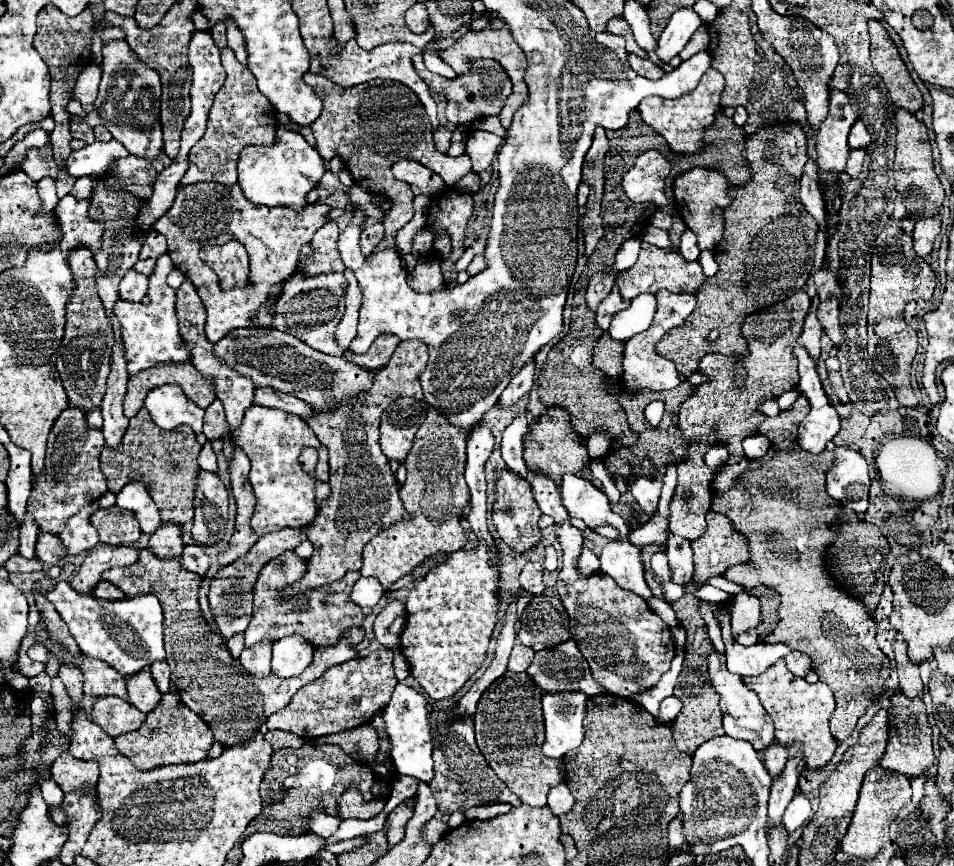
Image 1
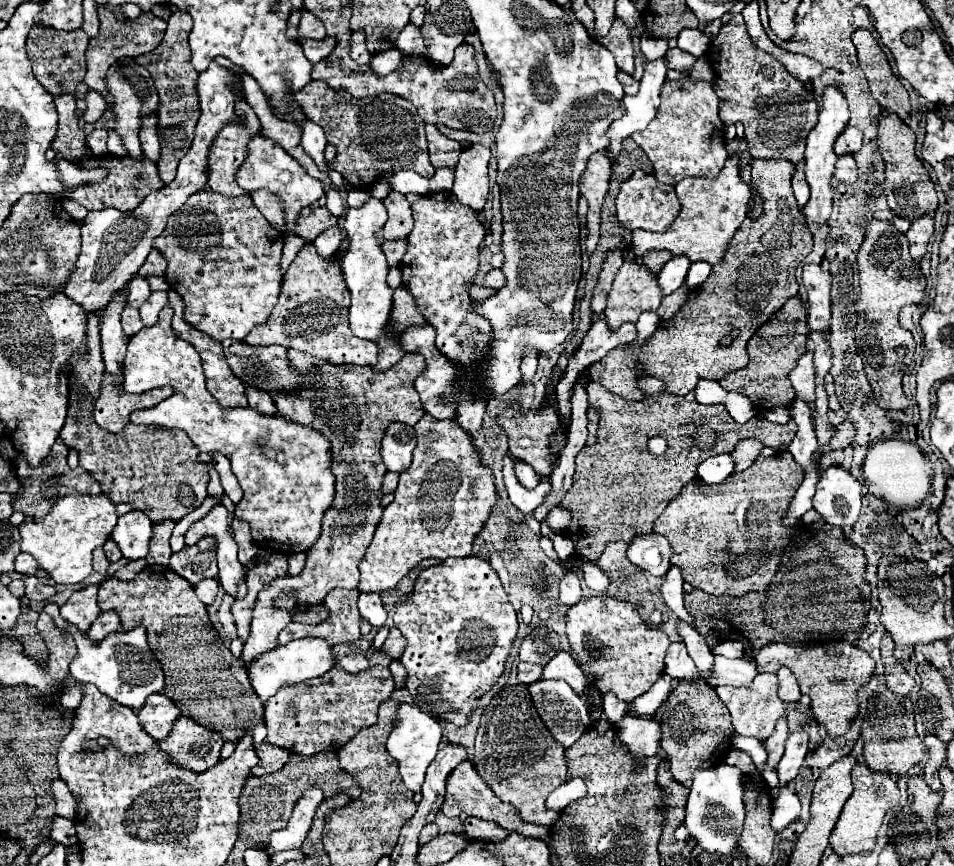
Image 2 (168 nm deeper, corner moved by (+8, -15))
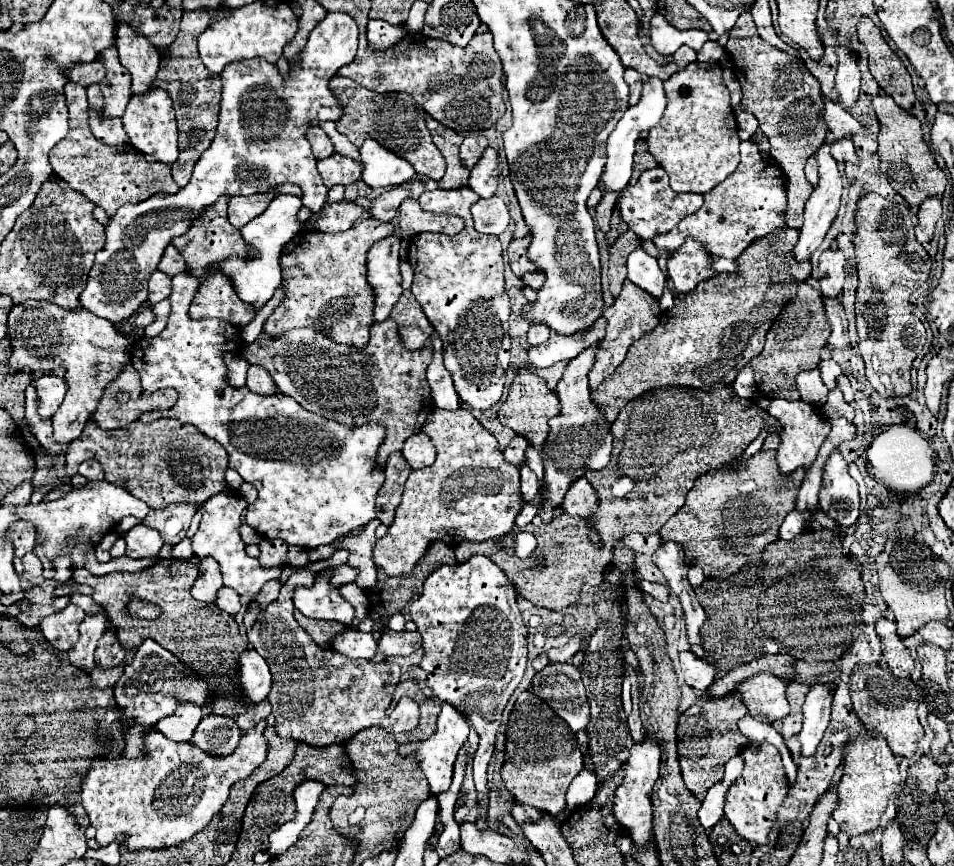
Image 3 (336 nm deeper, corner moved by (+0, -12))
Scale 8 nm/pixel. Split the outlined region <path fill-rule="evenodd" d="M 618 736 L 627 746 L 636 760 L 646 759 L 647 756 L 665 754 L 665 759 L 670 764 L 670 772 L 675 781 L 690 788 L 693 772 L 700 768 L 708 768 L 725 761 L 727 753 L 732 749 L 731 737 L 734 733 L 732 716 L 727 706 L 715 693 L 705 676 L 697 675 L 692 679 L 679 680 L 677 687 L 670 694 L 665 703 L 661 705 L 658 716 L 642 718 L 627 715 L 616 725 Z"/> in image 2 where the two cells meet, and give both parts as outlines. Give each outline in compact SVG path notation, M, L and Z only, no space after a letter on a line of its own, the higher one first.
M705 676L679 680L659 711L661 748L675 781L690 788L693 772L725 761L732 749L732 716Z
M627 715L616 725L618 736L636 760L663 754L659 716L642 718Z

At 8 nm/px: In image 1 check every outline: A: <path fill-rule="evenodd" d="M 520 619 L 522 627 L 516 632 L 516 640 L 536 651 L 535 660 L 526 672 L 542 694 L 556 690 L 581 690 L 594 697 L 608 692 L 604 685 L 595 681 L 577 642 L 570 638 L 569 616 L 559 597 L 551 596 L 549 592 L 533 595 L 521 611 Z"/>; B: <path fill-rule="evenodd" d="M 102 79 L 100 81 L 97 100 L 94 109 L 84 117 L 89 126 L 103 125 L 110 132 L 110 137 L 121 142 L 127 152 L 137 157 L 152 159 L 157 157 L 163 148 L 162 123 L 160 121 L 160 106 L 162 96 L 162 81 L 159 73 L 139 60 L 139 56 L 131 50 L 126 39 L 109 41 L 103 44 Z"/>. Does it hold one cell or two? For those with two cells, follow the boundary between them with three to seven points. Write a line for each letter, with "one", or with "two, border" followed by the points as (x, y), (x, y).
A: two, border (570, 638), (551, 648), (541, 649), (536, 652)
B: one

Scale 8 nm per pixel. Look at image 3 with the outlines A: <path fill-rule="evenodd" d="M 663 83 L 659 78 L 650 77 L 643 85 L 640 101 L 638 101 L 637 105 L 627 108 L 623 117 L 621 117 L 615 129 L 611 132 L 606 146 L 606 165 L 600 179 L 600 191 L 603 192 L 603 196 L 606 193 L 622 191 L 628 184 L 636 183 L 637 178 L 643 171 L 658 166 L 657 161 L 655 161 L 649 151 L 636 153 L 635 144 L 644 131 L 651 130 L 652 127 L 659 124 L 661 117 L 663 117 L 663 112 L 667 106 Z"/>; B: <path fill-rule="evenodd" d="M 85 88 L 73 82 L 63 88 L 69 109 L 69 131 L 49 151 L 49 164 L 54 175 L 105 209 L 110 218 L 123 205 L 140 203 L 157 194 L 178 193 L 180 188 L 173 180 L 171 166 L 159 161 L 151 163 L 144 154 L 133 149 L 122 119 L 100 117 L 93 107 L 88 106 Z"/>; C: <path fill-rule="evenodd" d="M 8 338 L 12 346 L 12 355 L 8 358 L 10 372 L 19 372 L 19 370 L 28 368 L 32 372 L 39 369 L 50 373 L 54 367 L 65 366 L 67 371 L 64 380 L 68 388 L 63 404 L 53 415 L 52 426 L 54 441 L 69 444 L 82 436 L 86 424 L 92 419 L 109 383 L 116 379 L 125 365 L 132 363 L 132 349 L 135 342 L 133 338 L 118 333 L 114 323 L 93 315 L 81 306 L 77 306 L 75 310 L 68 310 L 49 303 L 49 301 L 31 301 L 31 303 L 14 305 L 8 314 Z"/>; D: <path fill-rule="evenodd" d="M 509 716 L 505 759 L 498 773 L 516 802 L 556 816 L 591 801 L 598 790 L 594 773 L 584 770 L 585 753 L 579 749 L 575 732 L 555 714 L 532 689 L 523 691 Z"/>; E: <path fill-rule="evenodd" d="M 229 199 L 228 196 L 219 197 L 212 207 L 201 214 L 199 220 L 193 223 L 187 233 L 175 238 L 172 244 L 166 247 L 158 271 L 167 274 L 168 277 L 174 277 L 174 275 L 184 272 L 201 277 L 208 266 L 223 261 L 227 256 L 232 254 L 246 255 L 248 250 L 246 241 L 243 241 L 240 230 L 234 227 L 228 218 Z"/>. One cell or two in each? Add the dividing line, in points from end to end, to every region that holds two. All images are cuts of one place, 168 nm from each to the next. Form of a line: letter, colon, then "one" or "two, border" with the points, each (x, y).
A: two, border (636, 153), (633, 156), (630, 183)
B: two, border (88, 106), (88, 127), (97, 138), (108, 144), (128, 143)
C: one
D: two, border (583, 770), (568, 784), (565, 794), (565, 805), (567, 808)
E: two, border (172, 243), (183, 257), (188, 271)

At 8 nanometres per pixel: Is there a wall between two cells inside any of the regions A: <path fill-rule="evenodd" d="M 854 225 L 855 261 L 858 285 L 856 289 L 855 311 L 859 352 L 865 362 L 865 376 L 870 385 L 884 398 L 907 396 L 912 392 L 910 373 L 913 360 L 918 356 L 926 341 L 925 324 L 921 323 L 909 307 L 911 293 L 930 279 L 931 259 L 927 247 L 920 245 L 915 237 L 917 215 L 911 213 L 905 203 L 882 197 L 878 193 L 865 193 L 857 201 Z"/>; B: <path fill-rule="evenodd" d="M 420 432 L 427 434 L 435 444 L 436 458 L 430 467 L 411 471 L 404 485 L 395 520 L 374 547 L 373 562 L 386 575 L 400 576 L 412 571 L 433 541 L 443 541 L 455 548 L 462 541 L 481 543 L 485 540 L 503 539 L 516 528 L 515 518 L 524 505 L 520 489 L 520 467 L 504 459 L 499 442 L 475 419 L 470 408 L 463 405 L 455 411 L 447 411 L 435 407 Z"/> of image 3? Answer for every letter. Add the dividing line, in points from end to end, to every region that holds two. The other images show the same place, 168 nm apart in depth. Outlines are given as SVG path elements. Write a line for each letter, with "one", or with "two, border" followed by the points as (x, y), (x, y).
A: one
B: one

